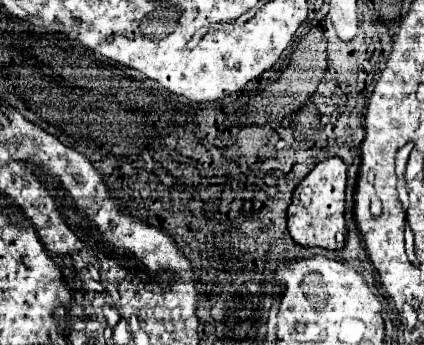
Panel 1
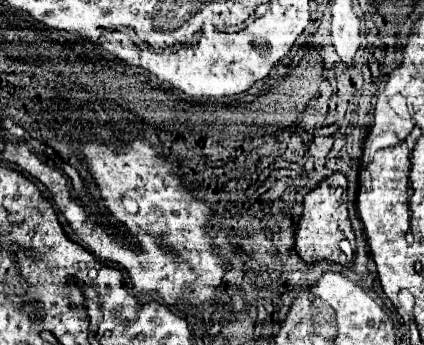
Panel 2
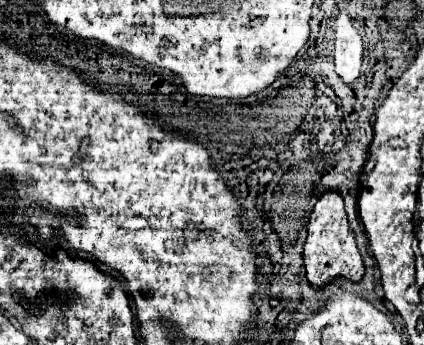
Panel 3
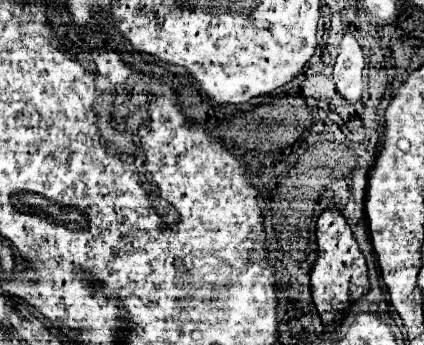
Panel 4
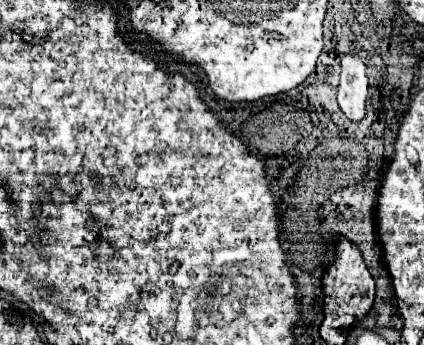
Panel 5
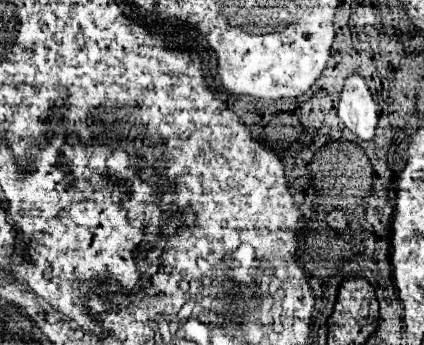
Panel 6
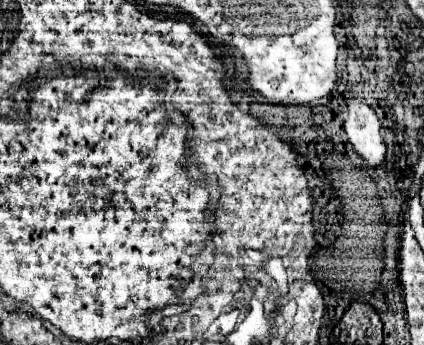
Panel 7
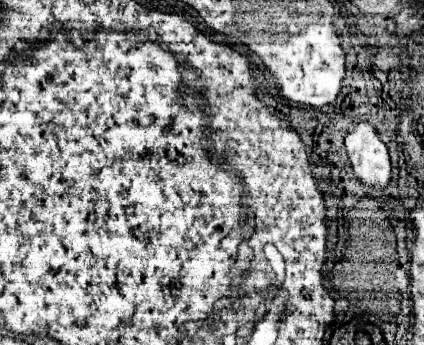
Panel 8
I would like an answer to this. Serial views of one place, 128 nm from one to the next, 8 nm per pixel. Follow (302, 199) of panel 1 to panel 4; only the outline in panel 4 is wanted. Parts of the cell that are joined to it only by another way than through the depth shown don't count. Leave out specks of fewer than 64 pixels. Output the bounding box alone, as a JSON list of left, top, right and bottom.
[310,208,370,326]

